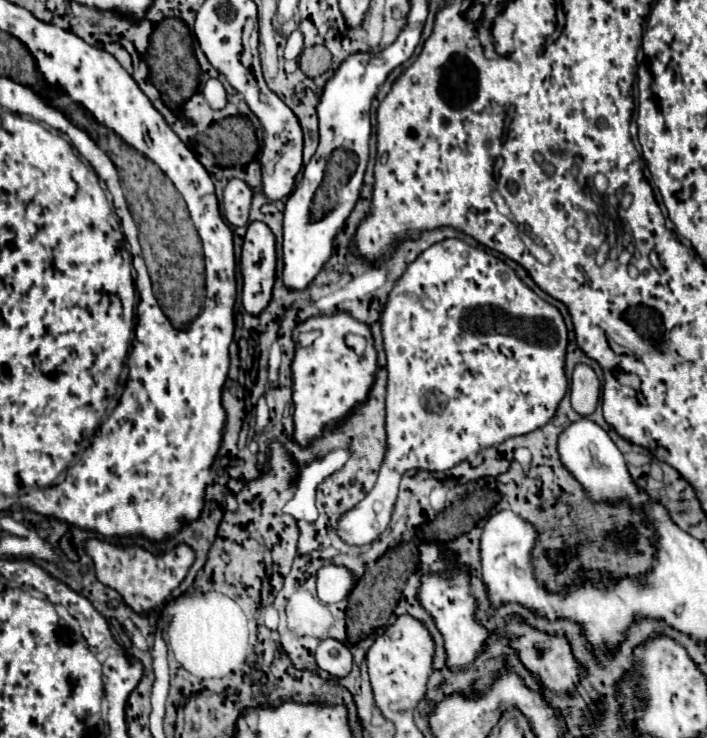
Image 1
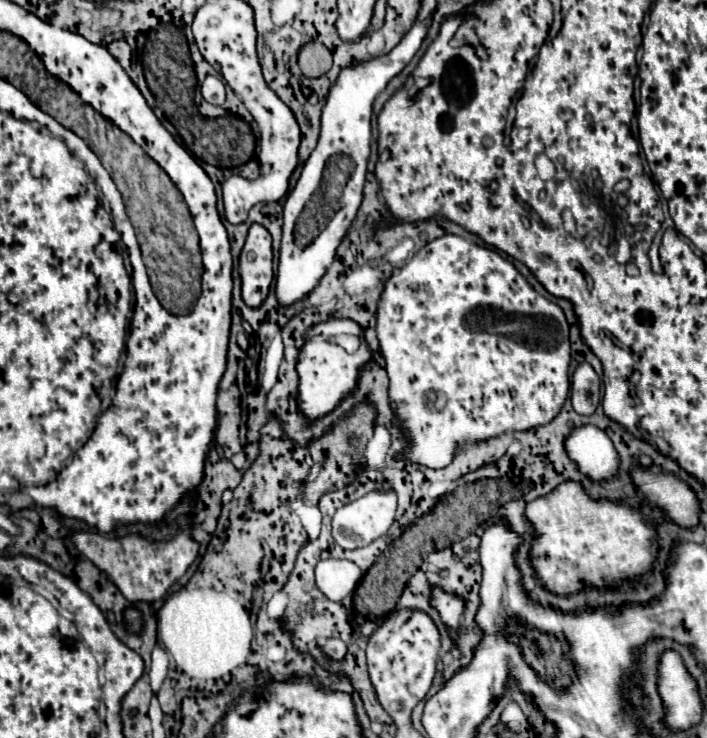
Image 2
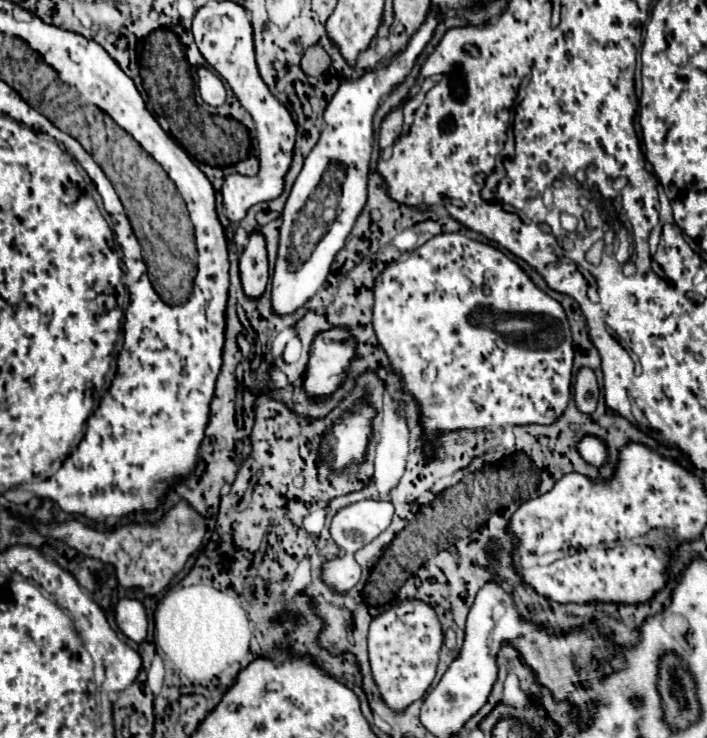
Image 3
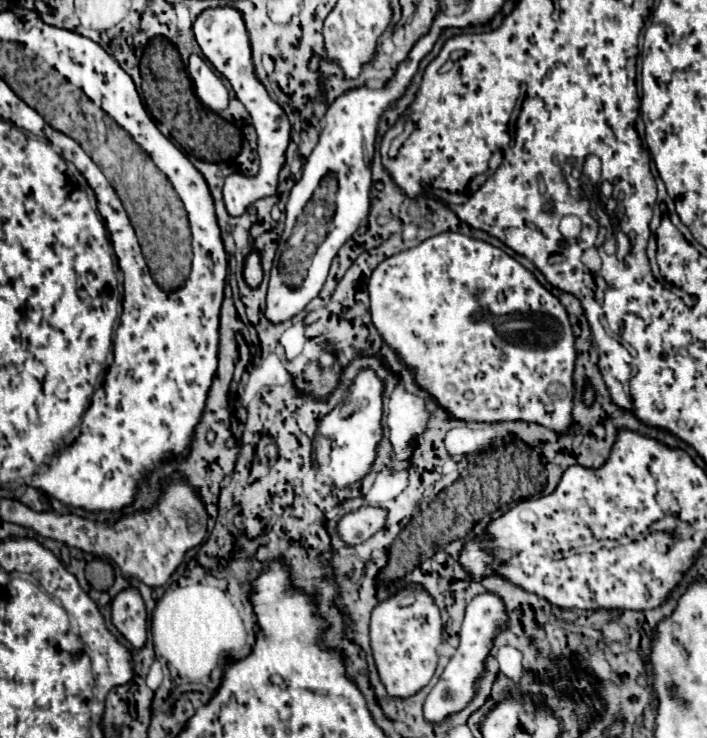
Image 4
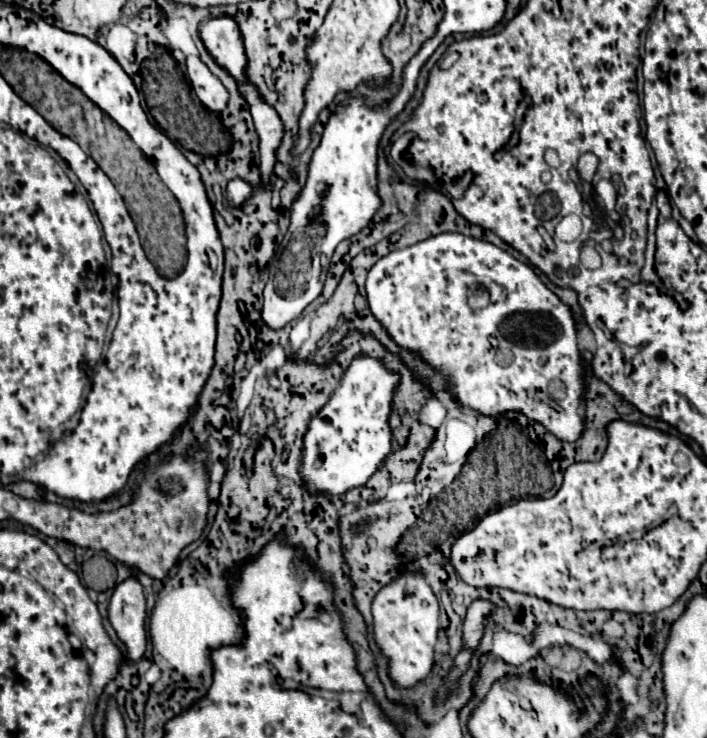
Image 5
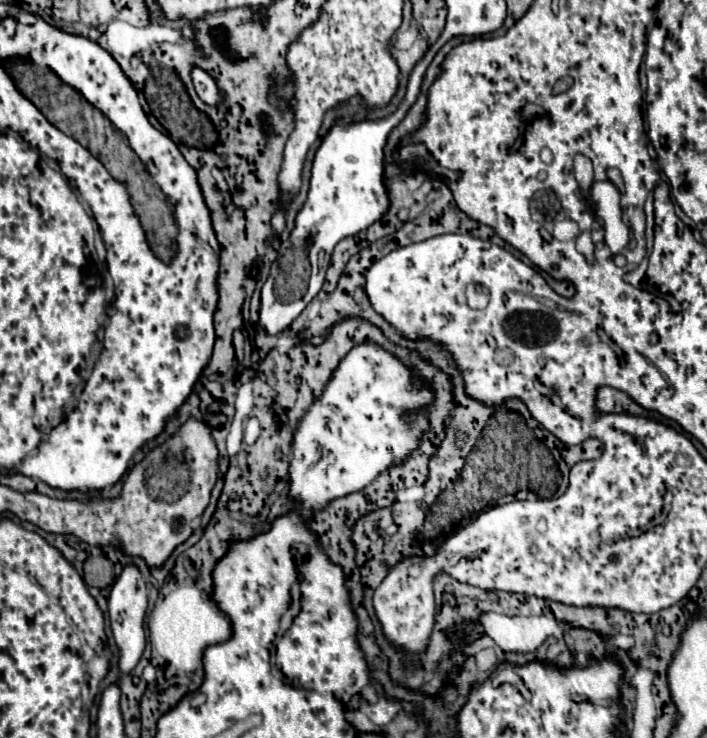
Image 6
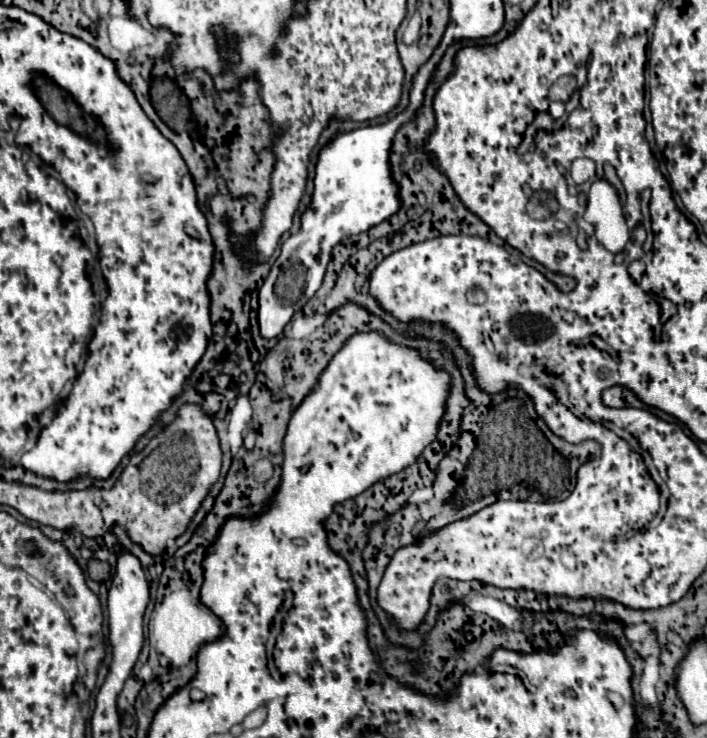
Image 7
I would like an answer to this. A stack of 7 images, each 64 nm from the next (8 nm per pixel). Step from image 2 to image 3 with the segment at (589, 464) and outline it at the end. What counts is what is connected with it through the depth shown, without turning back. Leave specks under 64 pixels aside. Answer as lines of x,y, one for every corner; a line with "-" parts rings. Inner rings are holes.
582,436
576,444
576,450
580,452
584,462
596,468
602,468
608,464
608,446
598,436

